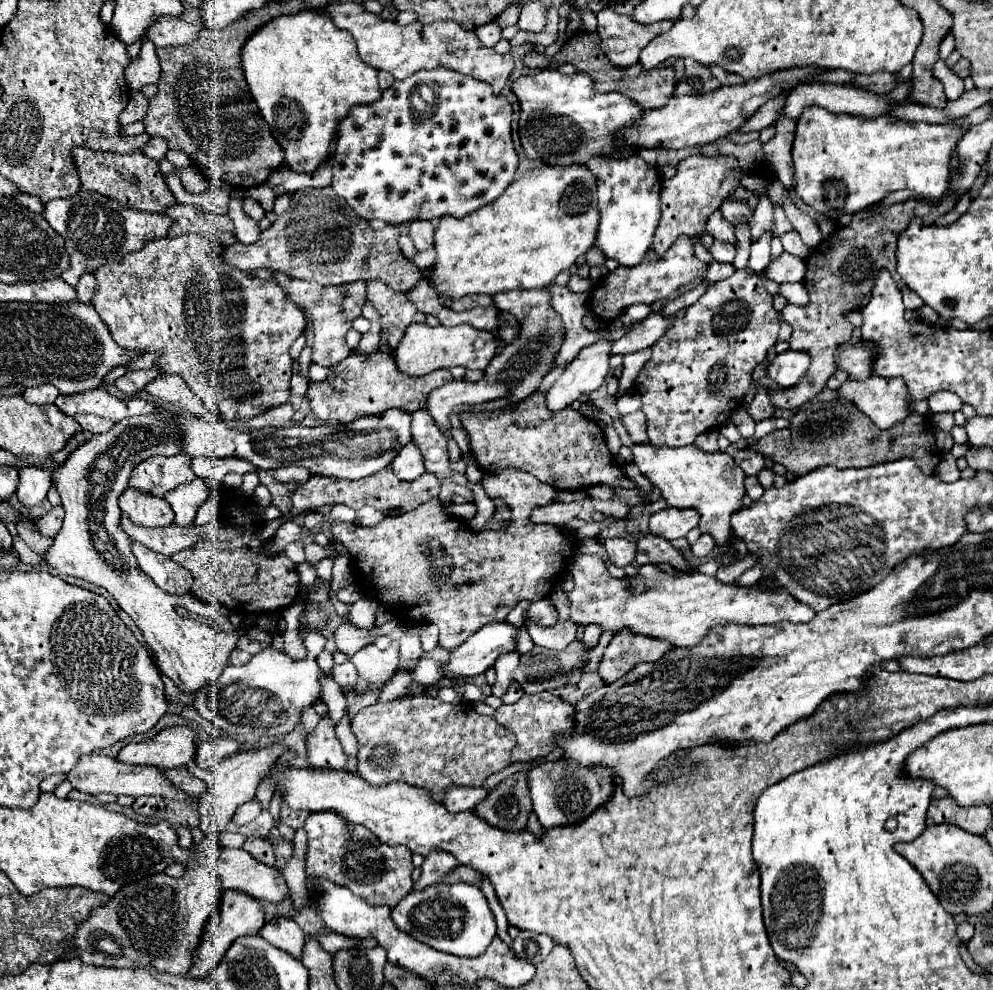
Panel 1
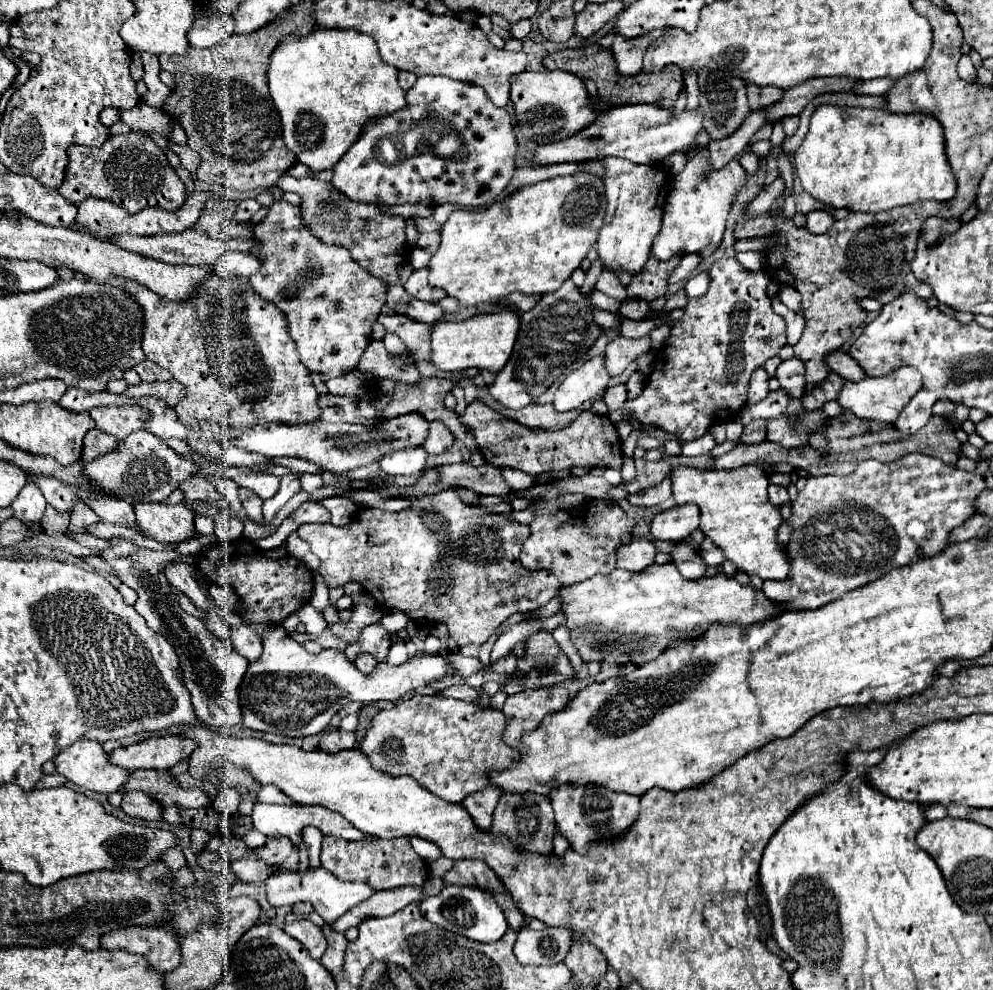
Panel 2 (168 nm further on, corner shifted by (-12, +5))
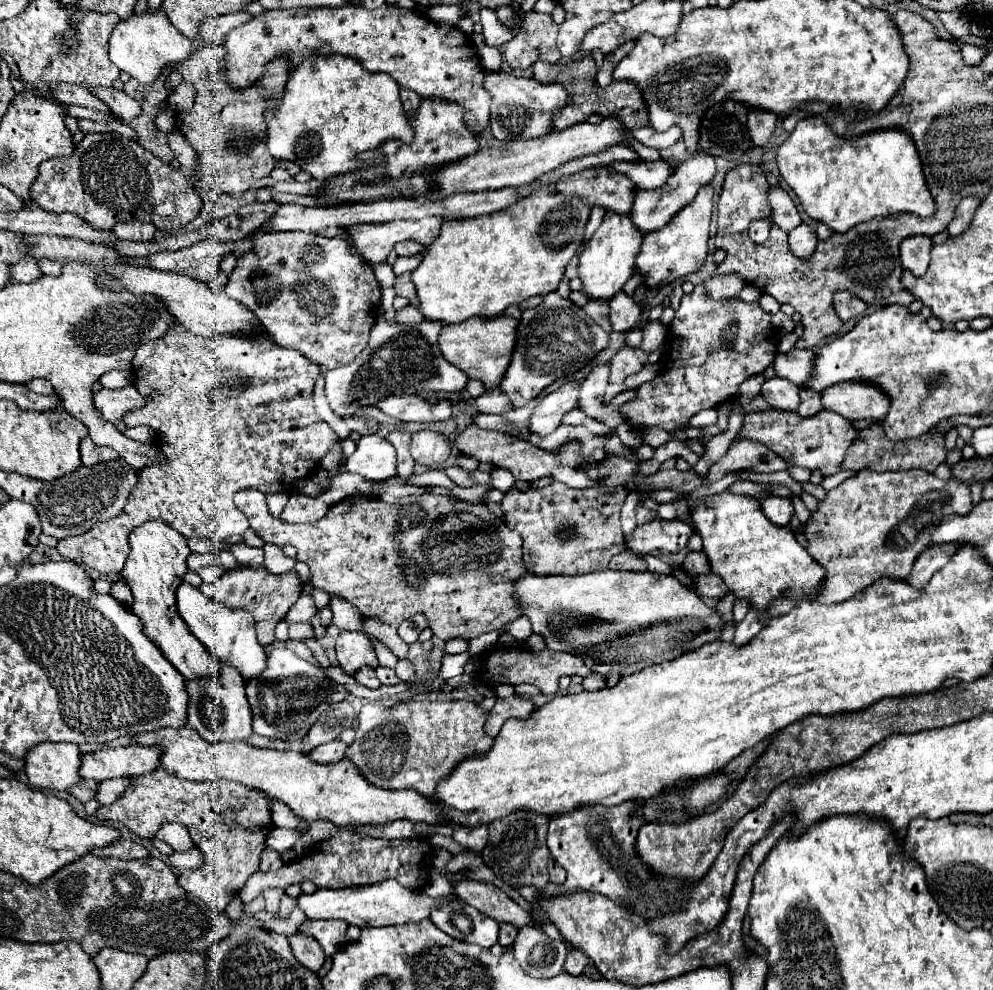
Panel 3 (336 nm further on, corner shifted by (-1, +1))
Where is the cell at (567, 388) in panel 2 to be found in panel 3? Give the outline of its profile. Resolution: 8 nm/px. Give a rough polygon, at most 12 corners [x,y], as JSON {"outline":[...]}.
{"outline":[[579,383],[547,393],[529,419],[531,433],[549,435],[579,405]]}

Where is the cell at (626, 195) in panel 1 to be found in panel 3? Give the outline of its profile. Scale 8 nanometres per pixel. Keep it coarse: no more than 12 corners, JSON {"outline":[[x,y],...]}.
{"outline":[[607,211],[583,245],[589,299],[611,299],[635,273],[643,235]]}

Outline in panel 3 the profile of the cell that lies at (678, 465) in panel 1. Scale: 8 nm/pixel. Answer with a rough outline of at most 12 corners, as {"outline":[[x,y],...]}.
{"outline":[[727,489],[687,519],[711,571],[765,607],[825,577],[793,531]]}

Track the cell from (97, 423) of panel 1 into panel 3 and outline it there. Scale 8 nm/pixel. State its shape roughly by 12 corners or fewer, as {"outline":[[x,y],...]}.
{"outline":[[173,325],[139,345],[157,431],[121,515],[57,551],[119,575],[163,519],[215,543],[239,489],[291,493],[339,441],[319,367]]}

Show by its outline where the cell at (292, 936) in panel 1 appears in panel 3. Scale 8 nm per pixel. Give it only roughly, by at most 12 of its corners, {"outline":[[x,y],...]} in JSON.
{"outline":[[309,935],[289,937],[295,959],[315,973],[325,955],[321,945]]}

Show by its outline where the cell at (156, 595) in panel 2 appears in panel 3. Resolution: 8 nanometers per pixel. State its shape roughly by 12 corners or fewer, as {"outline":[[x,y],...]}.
{"outline":[[219,661],[185,681],[189,725],[209,741],[245,741],[245,681]]}

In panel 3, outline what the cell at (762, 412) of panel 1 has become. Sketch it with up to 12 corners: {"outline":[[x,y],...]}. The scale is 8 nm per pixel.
{"outline":[[735,439],[709,469],[709,485],[737,469],[771,473],[785,461],[761,443]]}

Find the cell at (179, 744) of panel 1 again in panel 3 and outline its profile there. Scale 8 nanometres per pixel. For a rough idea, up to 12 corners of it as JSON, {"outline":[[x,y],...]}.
{"outline":[[159,747],[85,753],[85,779],[139,777],[159,767]]}

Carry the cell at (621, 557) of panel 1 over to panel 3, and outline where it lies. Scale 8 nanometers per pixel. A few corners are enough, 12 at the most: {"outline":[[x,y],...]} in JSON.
{"outline":[[625,550],[609,562],[611,570],[644,572],[642,557]]}

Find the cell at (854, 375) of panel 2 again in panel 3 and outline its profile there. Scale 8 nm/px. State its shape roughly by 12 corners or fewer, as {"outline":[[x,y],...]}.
{"outline":[[815,351],[775,357],[779,377],[799,385],[811,375]]}

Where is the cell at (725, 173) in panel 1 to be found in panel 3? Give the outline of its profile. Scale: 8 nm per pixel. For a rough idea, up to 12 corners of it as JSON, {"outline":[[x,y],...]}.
{"outline":[[713,187],[643,237],[637,269],[649,287],[699,271]]}

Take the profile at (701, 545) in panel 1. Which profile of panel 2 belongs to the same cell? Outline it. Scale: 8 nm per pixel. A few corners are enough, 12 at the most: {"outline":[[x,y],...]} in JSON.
{"outline":[[710,539],[700,545],[700,555],[710,567],[724,563],[722,549]]}

